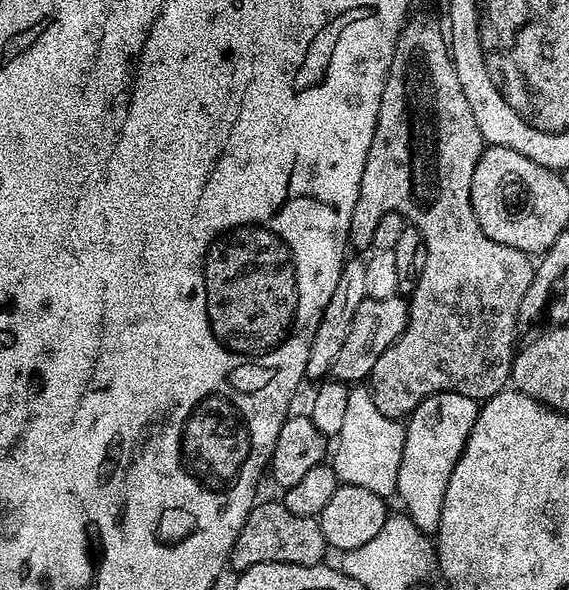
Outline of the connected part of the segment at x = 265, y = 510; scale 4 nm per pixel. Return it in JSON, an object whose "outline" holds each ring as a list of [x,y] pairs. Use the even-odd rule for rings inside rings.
{"outline":[[[260,501],[249,512],[241,532],[231,549],[230,569],[242,572],[253,564],[289,564],[290,566],[317,566],[329,554],[329,547],[318,521],[311,516],[299,516],[289,512],[282,501]]]}

